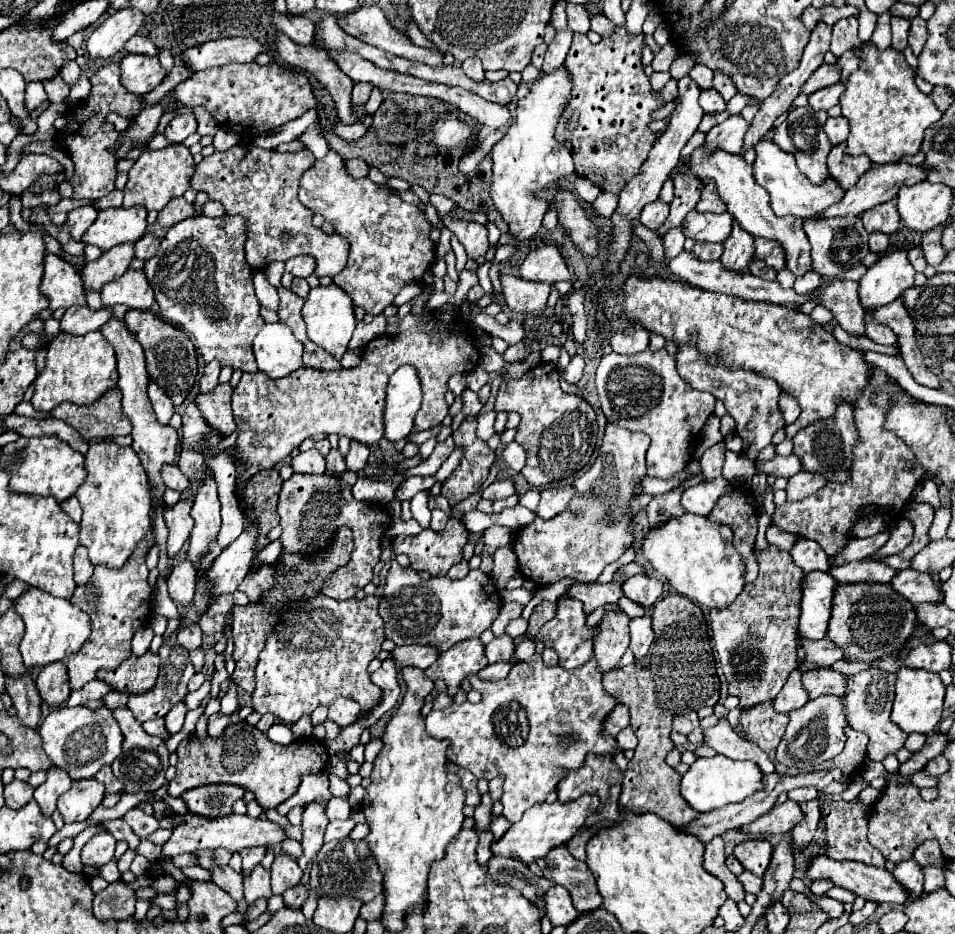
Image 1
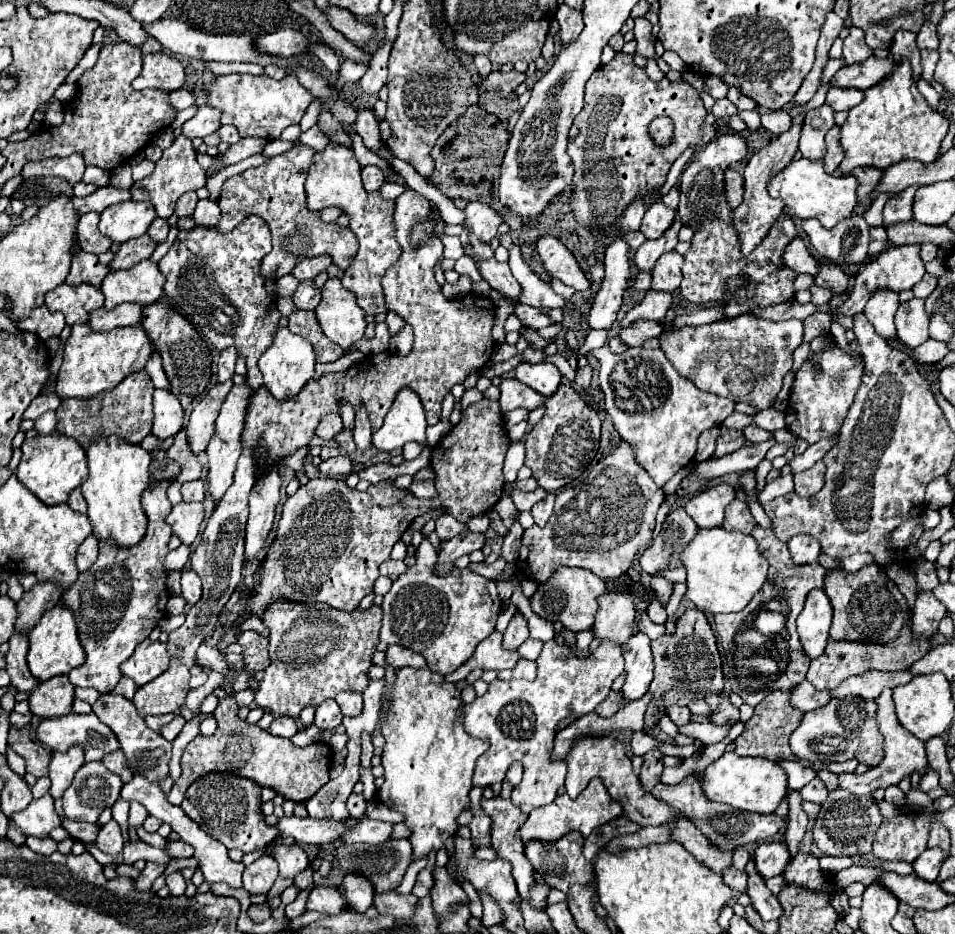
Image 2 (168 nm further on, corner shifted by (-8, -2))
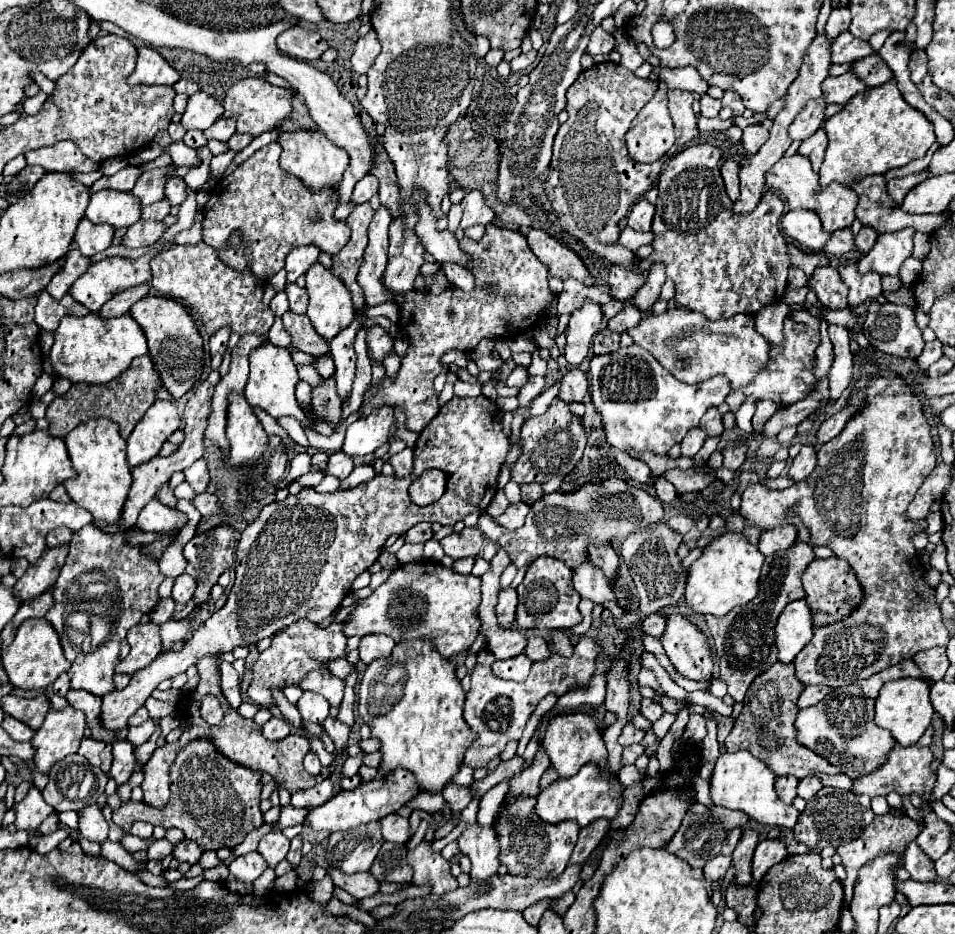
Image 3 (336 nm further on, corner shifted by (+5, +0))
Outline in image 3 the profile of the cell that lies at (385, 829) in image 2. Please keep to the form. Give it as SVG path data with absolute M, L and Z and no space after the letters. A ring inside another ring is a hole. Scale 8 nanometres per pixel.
M391 814L391 816L381 818L379 822L381 822L383 840L387 840L387 842L401 842L401 844L409 840L409 820L407 818Z

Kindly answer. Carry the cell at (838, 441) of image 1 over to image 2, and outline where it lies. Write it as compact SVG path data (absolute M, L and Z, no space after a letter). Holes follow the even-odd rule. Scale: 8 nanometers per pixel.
M840 346L824 348L806 360L800 370L796 372L794 386L788 396L788 410L786 410L786 424L788 430L802 440L818 442L820 438L834 436L840 432L842 420L846 418L846 410L854 402L854 394L860 386L864 364L860 358L850 356Z

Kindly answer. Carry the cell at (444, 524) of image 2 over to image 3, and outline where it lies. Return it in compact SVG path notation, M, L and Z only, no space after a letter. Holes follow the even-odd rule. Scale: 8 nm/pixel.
M417 524L417 526L413 526L411 530L407 530L407 542L427 542L427 540L431 540L433 538L433 528L431 528L433 524Z

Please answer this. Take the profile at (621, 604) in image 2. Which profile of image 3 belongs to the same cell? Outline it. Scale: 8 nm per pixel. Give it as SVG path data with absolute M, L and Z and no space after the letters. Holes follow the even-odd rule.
M591 562L581 564L573 572L573 588L579 592L581 598L587 598L599 606L603 606L609 600L615 600L615 594L609 588L605 576L601 574L601 570L593 568Z

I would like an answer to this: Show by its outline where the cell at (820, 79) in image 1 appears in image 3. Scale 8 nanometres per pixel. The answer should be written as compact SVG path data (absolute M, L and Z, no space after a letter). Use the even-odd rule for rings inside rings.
M869 54L867 58L861 58L859 62L851 64L851 72L857 74L859 78L863 78L863 82L869 88L881 86L883 82L893 78L893 72L887 68L887 64L883 62L883 58L879 54Z

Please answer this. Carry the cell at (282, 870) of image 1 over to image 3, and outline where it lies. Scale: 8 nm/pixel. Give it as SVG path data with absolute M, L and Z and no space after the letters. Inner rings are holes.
M269 832L261 838L257 852L265 858L267 866L275 868L281 860L285 860L289 852L289 840L281 832Z

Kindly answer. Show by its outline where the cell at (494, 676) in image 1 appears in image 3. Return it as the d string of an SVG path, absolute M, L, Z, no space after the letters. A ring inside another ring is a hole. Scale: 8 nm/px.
M519 654L517 658L509 658L509 660L497 660L491 666L497 678L515 680L515 682L523 682L529 676L529 668L531 668L531 660L525 654Z

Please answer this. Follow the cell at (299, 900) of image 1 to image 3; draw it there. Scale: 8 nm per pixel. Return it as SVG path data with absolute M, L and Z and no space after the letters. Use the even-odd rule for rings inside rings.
M295 836L295 838L291 840L291 850L289 850L289 854L287 854L287 862L291 864L293 870L299 866L301 856L303 856L303 854L301 854L301 838Z

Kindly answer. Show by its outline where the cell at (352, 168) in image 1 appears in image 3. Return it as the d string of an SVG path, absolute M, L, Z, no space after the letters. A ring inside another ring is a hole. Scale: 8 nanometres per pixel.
M367 174L365 178L361 178L361 180L357 182L351 200L353 200L353 202L359 202L359 204L361 204L361 202L369 202L369 198L371 198L373 194L377 194L377 192L379 192L379 182L377 182L377 178L375 178L373 174Z

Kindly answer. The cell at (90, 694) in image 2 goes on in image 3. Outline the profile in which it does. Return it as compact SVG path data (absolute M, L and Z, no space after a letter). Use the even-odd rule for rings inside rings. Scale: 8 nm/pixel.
M63 673L58 676L52 685L53 692L59 696L65 696L67 692L71 689L70 679L67 673Z

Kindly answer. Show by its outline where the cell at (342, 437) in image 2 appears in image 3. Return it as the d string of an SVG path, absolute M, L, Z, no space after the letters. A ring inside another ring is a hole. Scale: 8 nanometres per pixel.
M327 378L325 384L313 388L313 410L317 410L317 418L325 418L325 422L329 422L333 430L341 422L341 398L335 392L333 378Z

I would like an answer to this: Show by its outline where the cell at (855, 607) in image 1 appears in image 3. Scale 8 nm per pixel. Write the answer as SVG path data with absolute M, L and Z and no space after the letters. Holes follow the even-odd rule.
M827 558L827 560L813 560L803 574L803 588L807 594L807 604L813 610L813 626L821 628L821 626L829 626L833 622L841 622L843 618L847 618L855 606L859 606L865 598L863 594L863 586L859 584L857 576L853 574L853 568L849 566L849 562L845 562L843 558Z

